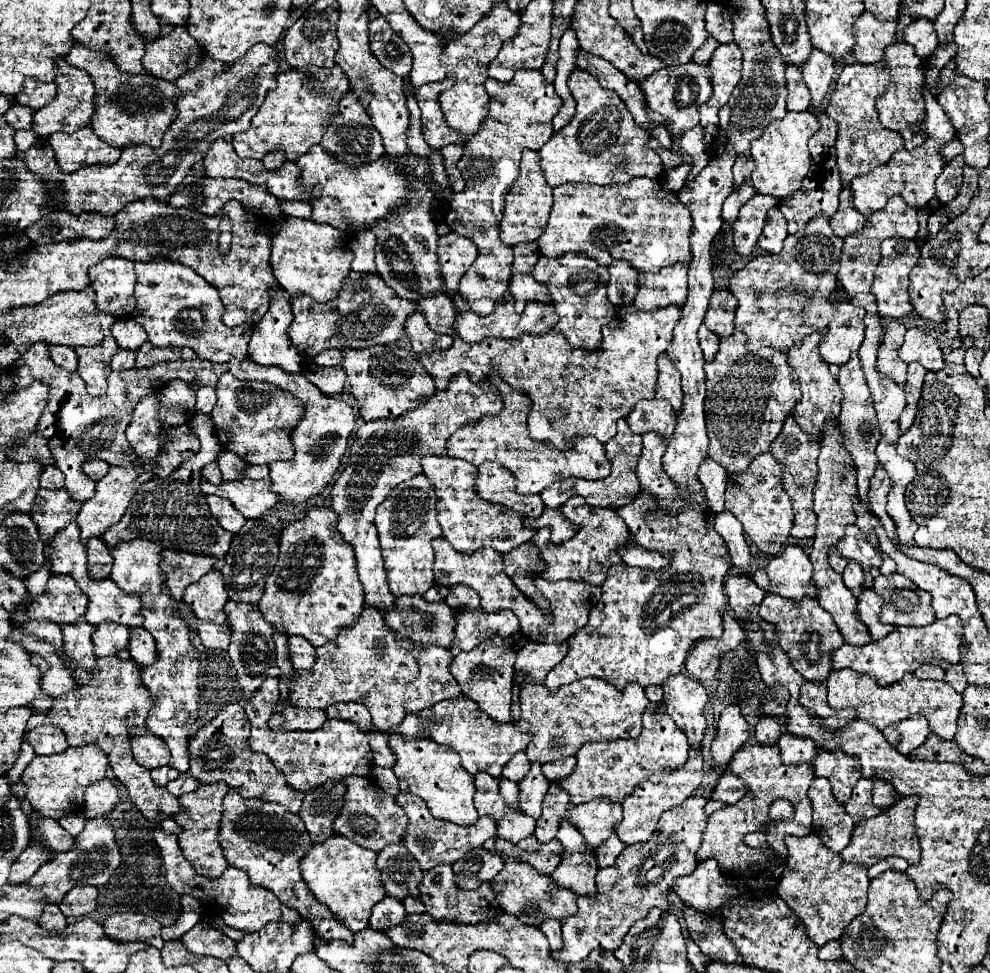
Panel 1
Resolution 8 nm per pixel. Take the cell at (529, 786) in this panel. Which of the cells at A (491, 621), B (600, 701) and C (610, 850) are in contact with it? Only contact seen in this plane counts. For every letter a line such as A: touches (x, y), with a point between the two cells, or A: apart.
A: apart
B: touches (536, 762)
C: apart

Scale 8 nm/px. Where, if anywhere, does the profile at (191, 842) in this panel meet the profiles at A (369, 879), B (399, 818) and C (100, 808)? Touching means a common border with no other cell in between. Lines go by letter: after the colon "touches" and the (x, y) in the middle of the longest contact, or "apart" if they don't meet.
A: apart
B: apart
C: apart

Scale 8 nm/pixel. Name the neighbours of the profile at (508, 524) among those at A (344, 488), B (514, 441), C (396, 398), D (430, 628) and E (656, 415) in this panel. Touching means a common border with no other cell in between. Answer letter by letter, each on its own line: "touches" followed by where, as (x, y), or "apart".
A: touches (429, 454)
B: touches (463, 459)
C: apart
D: apart
E: apart

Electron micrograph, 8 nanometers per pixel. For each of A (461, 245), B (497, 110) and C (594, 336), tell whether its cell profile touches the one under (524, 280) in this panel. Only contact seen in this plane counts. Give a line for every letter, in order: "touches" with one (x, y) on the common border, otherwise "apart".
A: apart
B: touches (508, 284)
C: touches (544, 284)

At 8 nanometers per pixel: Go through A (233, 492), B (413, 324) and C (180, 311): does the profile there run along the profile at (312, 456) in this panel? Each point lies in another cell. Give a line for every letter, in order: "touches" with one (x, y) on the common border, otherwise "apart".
A: touches (272, 489)
B: apart
C: touches (237, 359)

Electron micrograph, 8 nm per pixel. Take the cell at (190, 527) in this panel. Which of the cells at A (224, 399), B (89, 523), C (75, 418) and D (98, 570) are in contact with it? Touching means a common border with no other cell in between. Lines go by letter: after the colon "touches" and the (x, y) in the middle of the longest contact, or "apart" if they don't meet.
A: touches (214, 432)
B: touches (127, 506)
C: touches (203, 412)
D: touches (104, 543)

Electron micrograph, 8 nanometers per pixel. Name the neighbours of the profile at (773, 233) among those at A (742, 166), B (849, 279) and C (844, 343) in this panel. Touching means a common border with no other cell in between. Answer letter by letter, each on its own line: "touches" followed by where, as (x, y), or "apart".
A: apart
B: apart
C: touches (781, 248)

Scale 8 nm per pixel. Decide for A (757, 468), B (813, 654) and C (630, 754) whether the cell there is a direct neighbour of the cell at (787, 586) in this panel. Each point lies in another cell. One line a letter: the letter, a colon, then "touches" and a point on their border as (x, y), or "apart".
A: touches (777, 554)
B: touches (790, 599)
C: apart

